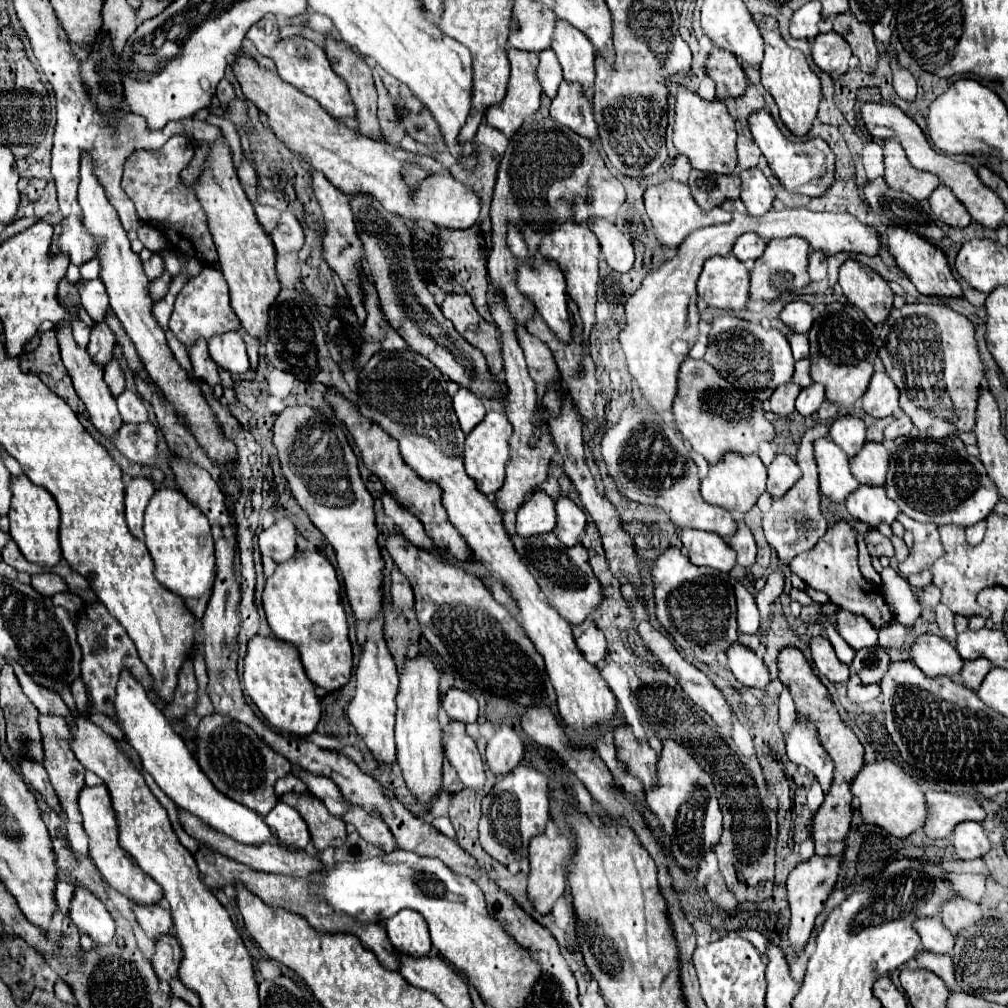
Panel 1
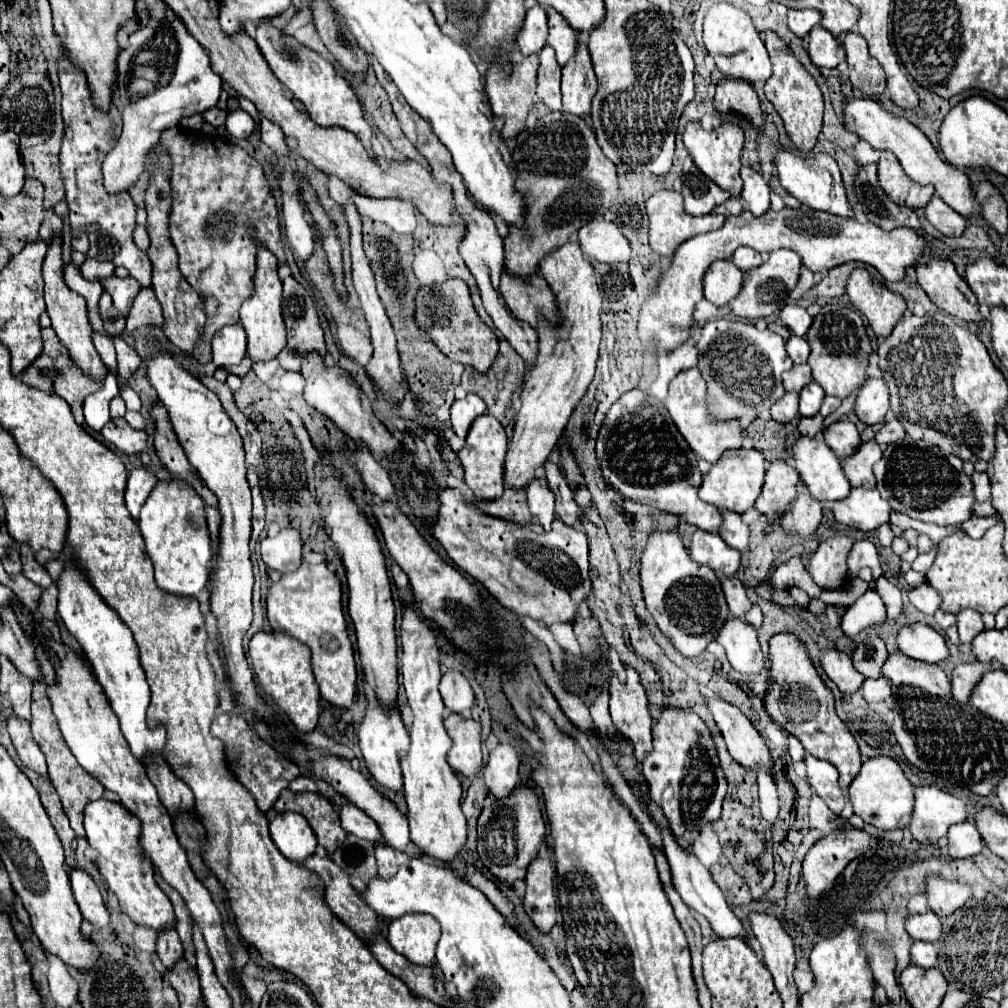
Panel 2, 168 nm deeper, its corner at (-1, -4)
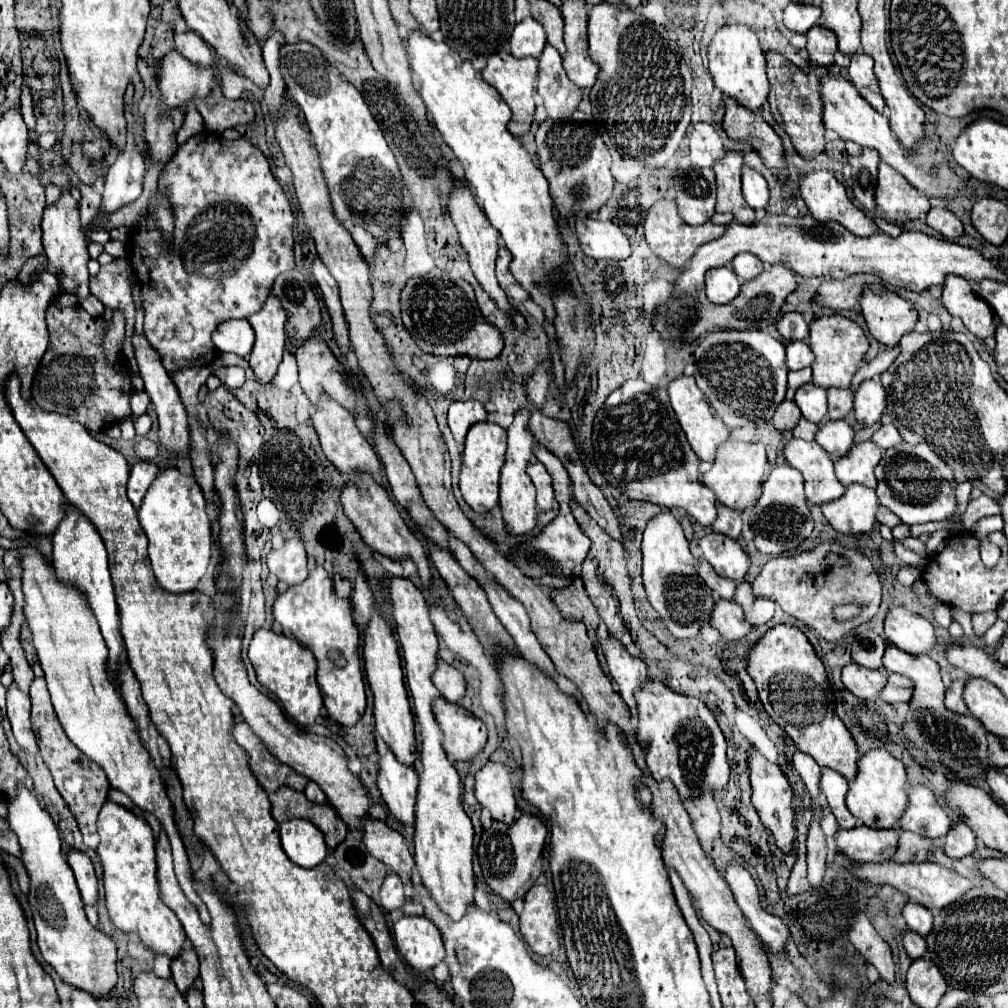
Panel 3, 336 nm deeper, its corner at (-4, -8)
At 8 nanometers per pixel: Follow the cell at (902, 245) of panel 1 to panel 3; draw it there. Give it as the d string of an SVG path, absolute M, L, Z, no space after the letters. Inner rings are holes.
M949 274L943 284L943 306L951 316L963 320L965 328L977 338L987 338L993 334L993 310L973 294L969 282L961 276Z

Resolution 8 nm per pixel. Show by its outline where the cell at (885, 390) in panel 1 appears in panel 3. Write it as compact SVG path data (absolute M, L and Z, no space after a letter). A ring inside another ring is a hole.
M865 380L855 394L855 418L861 426L871 426L879 422L887 410L887 394L881 382Z

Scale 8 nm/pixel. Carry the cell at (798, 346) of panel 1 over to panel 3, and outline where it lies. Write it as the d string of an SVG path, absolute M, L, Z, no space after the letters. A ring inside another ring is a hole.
M789 342L787 344L787 366L789 370L801 370L811 366L813 352L807 342Z

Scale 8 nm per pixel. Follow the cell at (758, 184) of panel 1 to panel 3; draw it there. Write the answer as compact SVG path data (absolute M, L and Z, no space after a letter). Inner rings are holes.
M743 166L743 196L753 210L761 210L769 202L769 188L765 178L749 166Z

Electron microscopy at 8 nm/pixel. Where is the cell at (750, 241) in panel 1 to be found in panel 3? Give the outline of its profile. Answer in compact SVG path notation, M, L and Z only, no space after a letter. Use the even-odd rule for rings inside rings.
M743 252L743 254L737 254L737 258L733 258L733 270L737 278L745 282L755 278L759 272L763 272L763 262L757 256Z

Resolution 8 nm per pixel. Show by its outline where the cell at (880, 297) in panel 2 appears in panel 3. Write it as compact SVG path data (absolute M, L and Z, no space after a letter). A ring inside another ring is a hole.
M871 284L861 294L861 314L865 316L871 336L885 344L899 344L901 336L911 332L917 324L917 310L883 284Z

